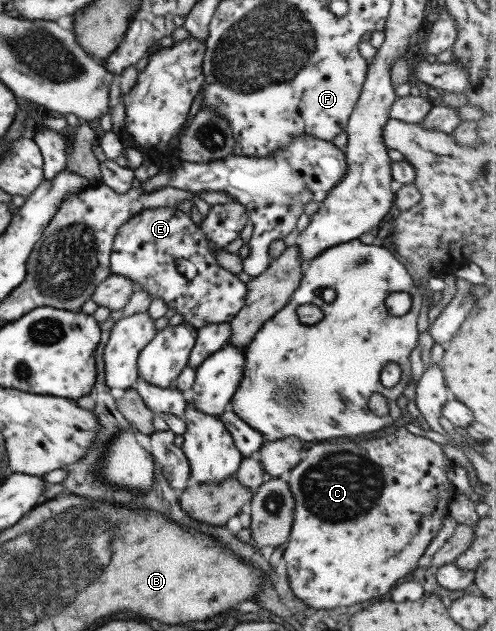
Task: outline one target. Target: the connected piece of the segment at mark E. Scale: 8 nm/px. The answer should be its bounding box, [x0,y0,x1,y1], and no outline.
[109,202,248,331]

